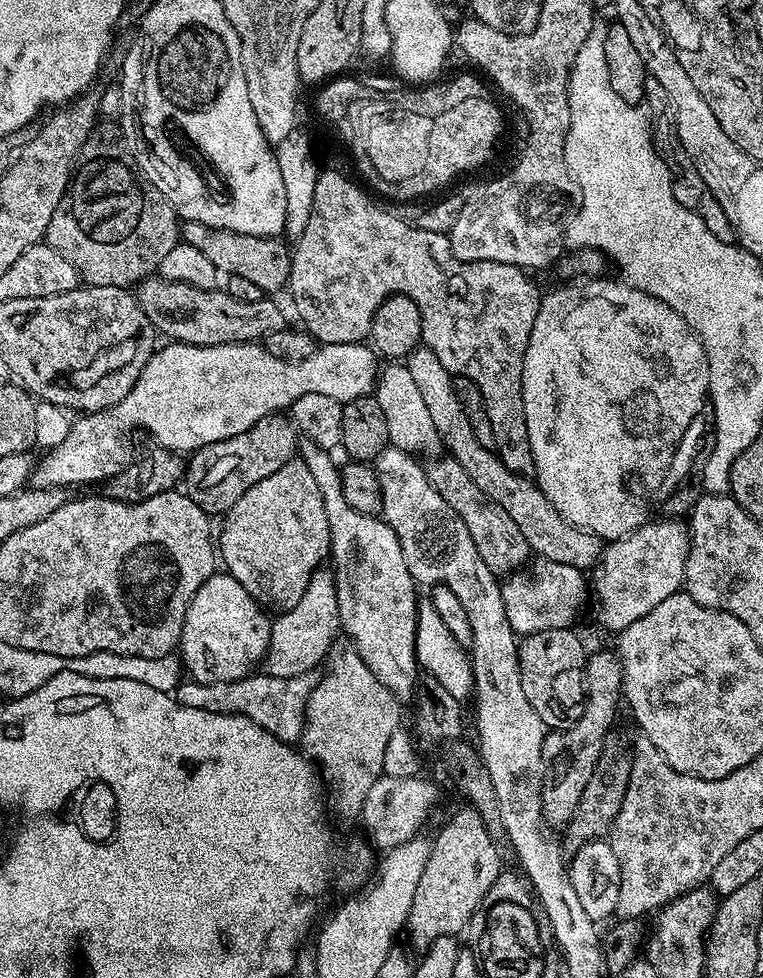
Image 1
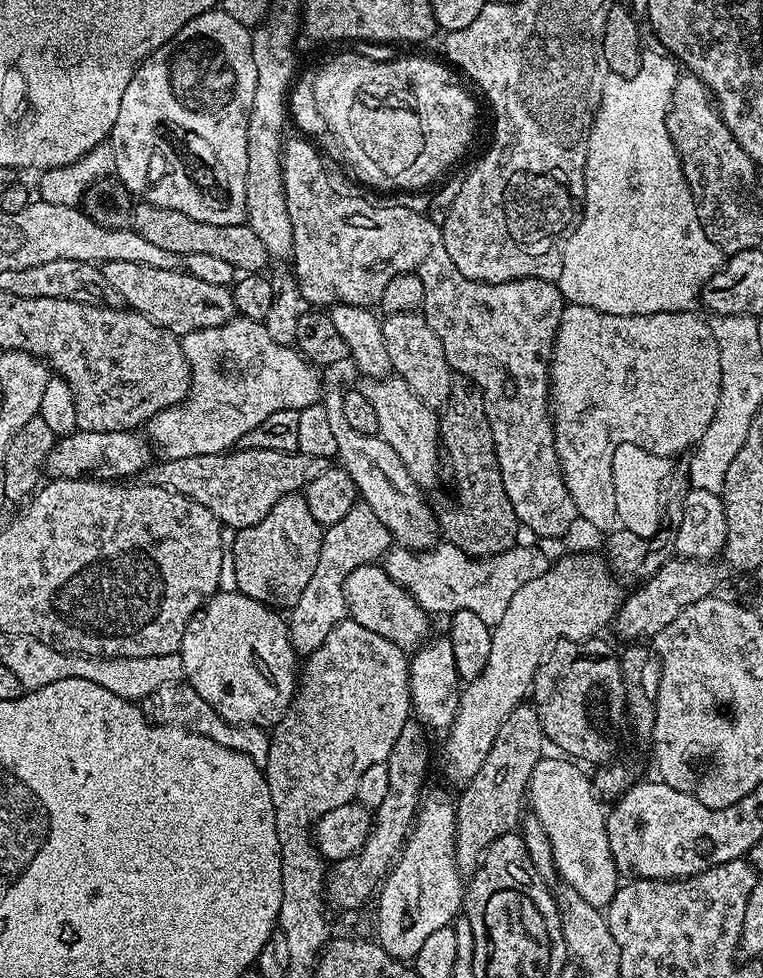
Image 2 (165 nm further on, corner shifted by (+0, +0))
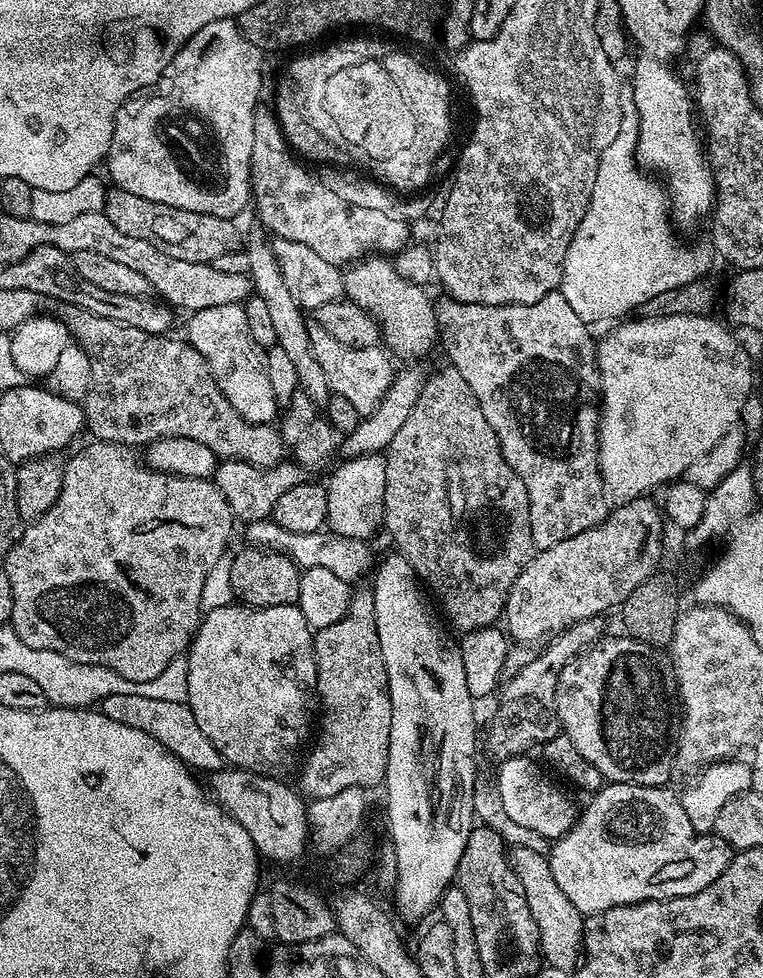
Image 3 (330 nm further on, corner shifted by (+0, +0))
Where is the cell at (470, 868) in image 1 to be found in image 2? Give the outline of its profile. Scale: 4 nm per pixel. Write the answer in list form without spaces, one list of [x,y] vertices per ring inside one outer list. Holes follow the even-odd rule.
[[[525,702],[502,722],[498,730],[498,738],[494,738],[494,746],[490,746],[490,754],[486,754],[486,762],[482,762],[478,774],[470,778],[468,783],[463,785],[460,801],[455,801],[456,810],[456,867],[461,873],[471,874],[480,867],[480,861],[484,858],[484,851],[502,834],[513,831],[521,823],[520,804],[525,803],[528,779],[534,770],[534,766],[545,755],[546,737],[542,730],[542,722],[535,707]]]

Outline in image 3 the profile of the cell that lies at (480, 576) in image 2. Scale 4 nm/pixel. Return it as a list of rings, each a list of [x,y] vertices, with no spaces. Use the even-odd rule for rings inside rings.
[[[269,518],[266,520],[253,520],[247,525],[248,528],[244,532],[244,536],[249,545],[254,548],[266,548],[270,552],[281,552],[284,556],[289,556],[294,561],[297,568],[303,570],[305,568],[325,568],[331,570],[334,574],[338,574],[338,578],[355,582],[363,572],[371,573],[374,568],[374,560],[372,564],[372,548],[371,543],[359,540],[356,536],[343,536],[331,530],[321,530],[311,532],[310,534],[294,534],[294,530],[286,530],[281,524],[277,524],[275,520]]]

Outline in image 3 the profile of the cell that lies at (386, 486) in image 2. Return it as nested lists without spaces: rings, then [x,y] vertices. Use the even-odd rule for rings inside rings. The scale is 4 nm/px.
[[[256,236],[249,244],[247,241],[246,250],[250,254],[248,275],[252,278],[255,295],[260,296],[262,302],[266,302],[274,325],[277,345],[284,347],[287,355],[294,362],[299,387],[306,394],[310,394],[310,398],[317,406],[327,405],[330,389],[326,382],[326,373],[322,370],[322,366],[318,366],[318,358],[314,358],[314,350],[310,346],[309,321],[304,320],[305,309],[300,308],[298,302],[294,302],[294,294],[290,294],[290,289],[282,278],[282,270],[278,270],[278,258],[274,258],[271,243],[267,239],[264,241],[262,237]]]

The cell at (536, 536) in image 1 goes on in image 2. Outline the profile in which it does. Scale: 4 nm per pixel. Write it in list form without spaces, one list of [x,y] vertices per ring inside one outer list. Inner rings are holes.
[[[420,312],[385,315],[382,320],[382,338],[386,338],[386,350],[390,353],[392,372],[401,376],[433,410],[448,403],[453,370],[446,362],[446,350],[442,350],[442,342],[434,330],[430,330],[428,321]]]

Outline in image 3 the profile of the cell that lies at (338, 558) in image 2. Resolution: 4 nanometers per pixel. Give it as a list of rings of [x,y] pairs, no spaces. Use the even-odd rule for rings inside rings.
[[[383,455],[355,456],[349,460],[341,459],[340,465],[332,472],[332,477],[326,480],[328,489],[328,522],[327,527],[343,536],[356,536],[367,541],[376,531],[381,531],[384,523],[384,495],[386,494],[386,466]]]

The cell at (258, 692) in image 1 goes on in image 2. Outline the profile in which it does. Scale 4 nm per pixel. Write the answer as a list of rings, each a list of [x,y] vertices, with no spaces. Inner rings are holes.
[[[166,682],[166,686],[158,686],[154,694],[139,701],[139,706],[146,719],[153,724],[173,724],[185,728],[194,734],[202,734],[202,738],[218,742],[218,746],[246,754],[255,764],[263,766],[266,762],[269,733],[263,728],[255,728],[253,724],[231,724],[217,714],[214,706],[210,706],[210,702],[206,702],[206,698],[202,698],[202,694],[198,694],[198,690],[194,690],[187,682]]]

